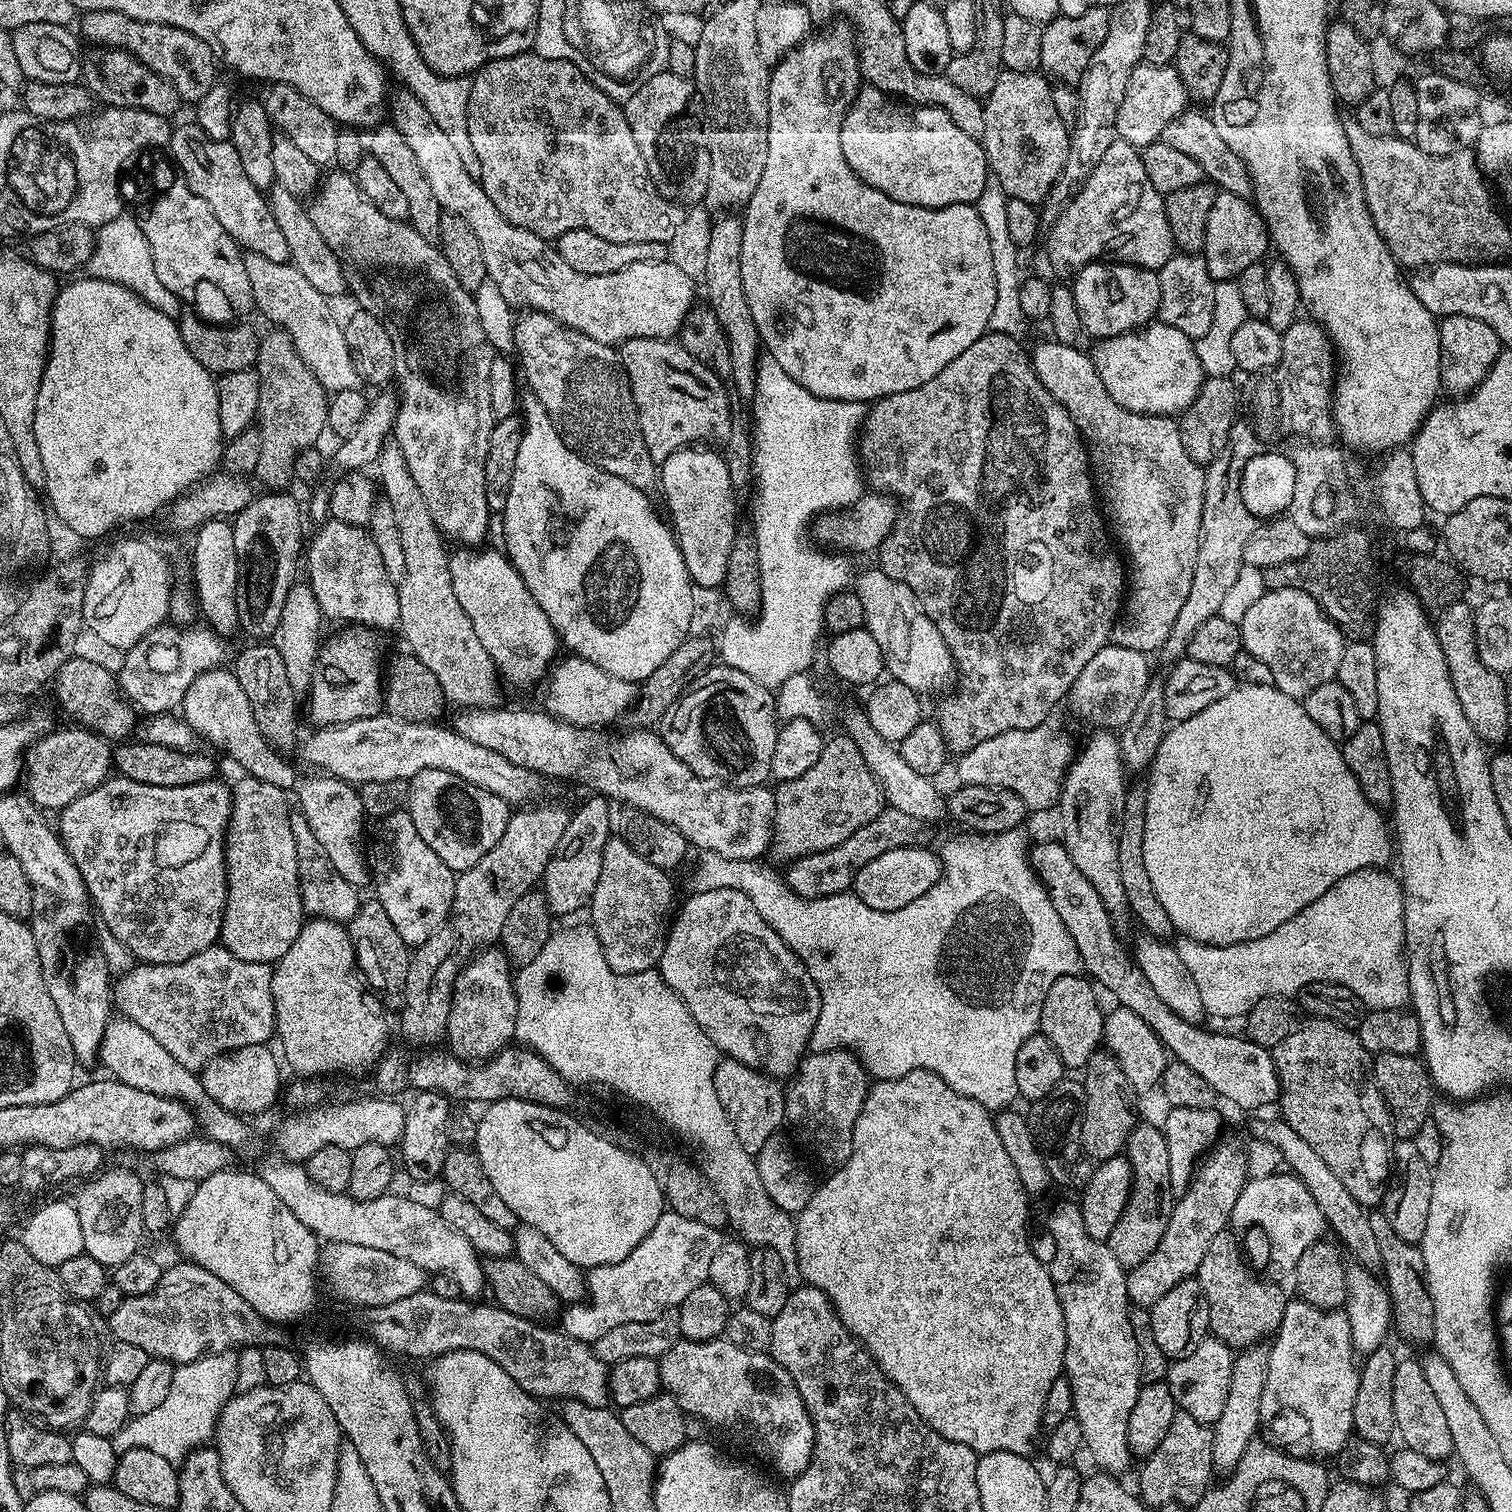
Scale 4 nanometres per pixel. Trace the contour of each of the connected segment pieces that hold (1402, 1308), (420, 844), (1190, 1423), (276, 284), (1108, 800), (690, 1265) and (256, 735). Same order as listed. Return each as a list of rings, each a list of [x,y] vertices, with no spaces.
[[[1376,1210],[1370,1215],[1370,1226],[1374,1229],[1374,1238],[1378,1238],[1380,1247],[1380,1264],[1386,1291],[1392,1299],[1392,1318],[1395,1331],[1400,1331],[1404,1340],[1412,1344],[1428,1344],[1434,1341],[1434,1302],[1430,1302],[1430,1294],[1424,1283],[1426,1262],[1422,1258],[1419,1244],[1402,1242],[1398,1234],[1394,1234],[1394,1226],[1390,1226],[1388,1217],[1383,1211]]]
[[[407,810],[379,817],[376,837],[371,837],[370,851],[367,853],[368,865],[371,868],[371,883],[376,886],[375,899],[382,902],[394,930],[402,942],[414,950],[448,917],[448,911],[454,898],[454,886],[457,873],[452,871],[430,846],[426,846],[422,834],[414,826]]]
[[[1177,1411],[1174,1422],[1170,1422],[1170,1430],[1166,1430],[1166,1438],[1162,1438],[1162,1446],[1158,1446],[1158,1450],[1154,1450],[1154,1454],[1143,1461],[1138,1495],[1149,1509],[1164,1508],[1167,1504],[1194,1506],[1213,1483],[1213,1462],[1212,1428],[1196,1418],[1190,1418],[1190,1414]]]
[[[253,252],[245,253],[244,261],[251,290],[254,292],[255,309],[261,311],[279,331],[290,334],[302,362],[310,366],[314,378],[318,378],[325,392],[331,394],[360,388],[362,381],[346,342],[344,324],[336,321],[335,314],[330,310],[329,299],[315,290],[291,262],[273,262],[270,258]]]
[[[1096,730],[1093,733],[1093,736],[1085,742],[1084,749],[1075,753],[1072,763],[1064,773],[1064,787],[1060,790],[1058,801],[1060,820],[1064,823],[1062,843],[1064,849],[1070,854],[1074,866],[1078,866],[1078,870],[1082,870],[1083,876],[1090,881],[1090,886],[1098,890],[1098,898],[1102,898],[1102,906],[1112,916],[1113,921],[1120,922],[1123,916],[1129,915],[1126,890],[1122,890],[1122,878],[1118,871],[1118,834],[1124,809],[1126,769],[1120,761],[1119,739],[1108,730]]]
[[[666,1210],[654,1222],[654,1230],[622,1262],[598,1266],[587,1273],[586,1298],[569,1303],[562,1312],[562,1328],[567,1338],[591,1342],[614,1330],[614,1326],[622,1326],[622,1322],[646,1322],[663,1317],[667,1308],[675,1309],[690,1290],[707,1281],[710,1261],[718,1254],[721,1243],[722,1236],[717,1229]]]
[[[221,666],[204,672],[186,690],[182,705],[183,719],[187,720],[193,731],[199,737],[217,744],[230,759],[244,767],[243,771],[249,776],[258,778],[262,782],[283,785],[284,780],[291,781],[294,773],[286,761],[272,751],[267,738],[258,730],[254,722],[254,710],[250,710],[250,698],[242,690],[235,671]]]

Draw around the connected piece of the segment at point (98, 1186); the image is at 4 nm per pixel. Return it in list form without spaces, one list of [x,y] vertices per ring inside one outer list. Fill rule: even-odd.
[[[116,1168],[113,1172],[101,1171],[95,1178],[87,1181],[88,1186],[81,1190],[80,1197],[75,1197],[74,1203],[78,1210],[78,1222],[82,1222],[82,1238],[87,1256],[94,1258],[105,1266],[115,1266],[126,1262],[135,1252],[141,1251],[140,1239],[146,1236],[142,1222],[142,1190],[143,1179],[139,1180],[132,1172],[123,1172]]]

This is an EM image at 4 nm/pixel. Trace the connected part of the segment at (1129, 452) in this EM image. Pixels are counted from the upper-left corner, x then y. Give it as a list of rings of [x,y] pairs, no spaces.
[[[1048,338],[1045,344],[1040,344],[1036,349],[1031,349],[1030,359],[1032,368],[1036,371],[1036,376],[1042,382],[1042,386],[1046,386],[1049,392],[1062,407],[1070,414],[1070,418],[1075,422],[1076,428],[1080,431],[1084,441],[1084,447],[1088,450],[1088,462],[1093,469],[1100,468],[1100,476],[1098,472],[1098,488],[1101,493],[1108,492],[1108,508],[1106,504],[1106,512],[1110,517],[1110,524],[1116,527],[1115,539],[1120,539],[1119,547],[1124,547],[1123,555],[1126,557],[1126,599],[1123,601],[1122,607],[1116,618],[1116,625],[1112,627],[1111,643],[1118,646],[1126,646],[1126,650],[1138,650],[1145,654],[1155,653],[1162,646],[1162,642],[1166,642],[1170,630],[1174,627],[1174,622],[1178,619],[1178,614],[1182,610],[1182,605],[1186,602],[1186,594],[1190,594],[1190,582],[1194,582],[1194,566],[1198,562],[1198,556],[1192,556],[1192,524],[1196,524],[1199,528],[1202,526],[1202,514],[1206,507],[1204,501],[1204,476],[1203,471],[1198,470],[1196,463],[1186,454],[1186,446],[1176,444],[1176,435],[1180,433],[1179,423],[1172,428],[1164,428],[1162,430],[1162,416],[1147,416],[1144,420],[1128,420],[1128,416],[1132,413],[1125,408],[1118,408],[1114,402],[1114,398],[1110,398],[1110,394],[1106,390],[1106,386],[1102,386],[1102,378],[1098,378],[1098,370],[1094,366],[1091,355],[1085,351],[1083,347],[1075,348],[1074,346],[1066,346],[1060,344],[1054,338]]]

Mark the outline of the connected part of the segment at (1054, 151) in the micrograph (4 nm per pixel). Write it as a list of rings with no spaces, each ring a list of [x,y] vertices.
[[[1004,70],[1001,71],[998,82],[994,82],[994,90],[990,90],[990,94],[983,101],[986,114],[986,130],[982,141],[984,153],[991,175],[998,178],[1002,190],[1011,199],[1039,205],[1047,200],[1056,181],[1065,175],[1064,163],[1069,163],[1072,141],[1069,125],[1064,124],[1062,118],[1058,118],[1052,90],[1053,85],[1040,72]]]

